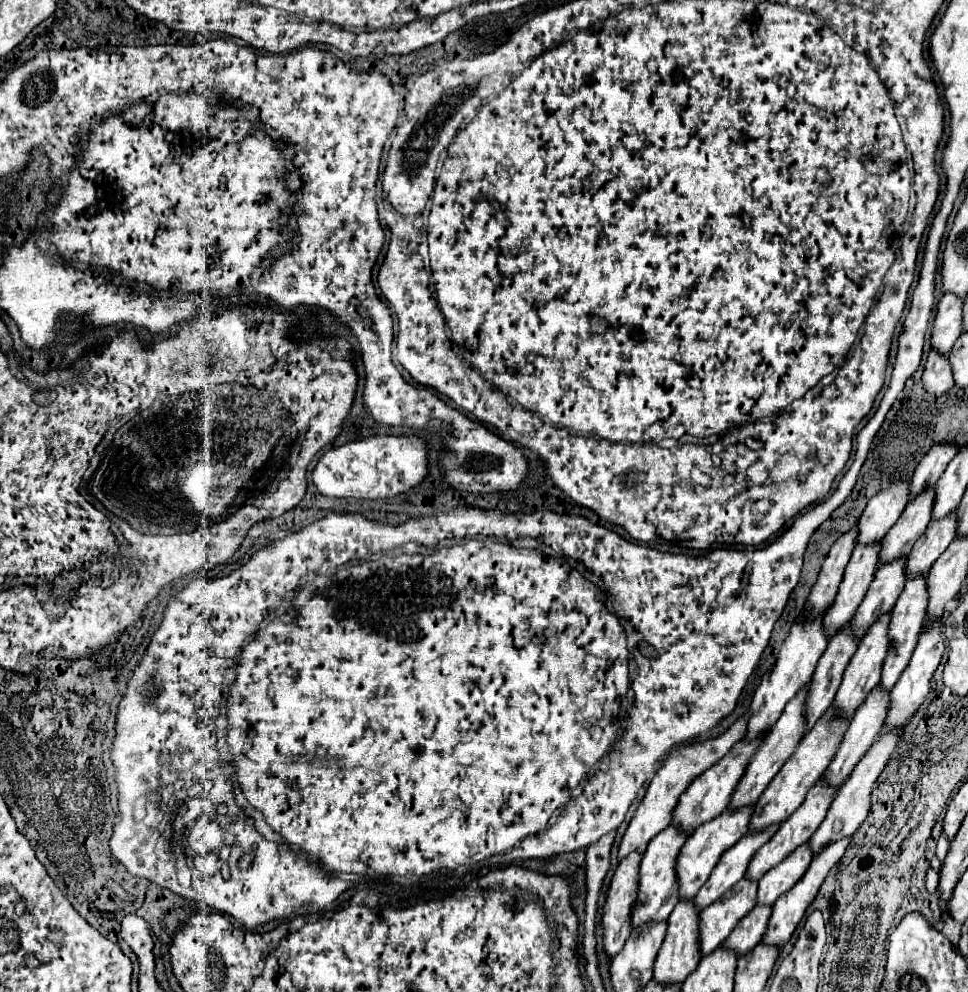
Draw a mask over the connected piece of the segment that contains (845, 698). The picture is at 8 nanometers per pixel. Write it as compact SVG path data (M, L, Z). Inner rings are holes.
M885 613L883 617L879 617L879 621L875 621L875 625L871 625L871 629L867 631L867 637L863 637L863 641L859 643L855 655L851 657L845 675L843 675L843 683L837 691L837 697L833 701L835 707L839 707L847 717L851 717L855 713L855 709L863 703L863 699L867 697L867 693L879 683L879 673L883 667L883 657L887 657L887 645L891 645L887 641L887 625L891 621L891 613Z

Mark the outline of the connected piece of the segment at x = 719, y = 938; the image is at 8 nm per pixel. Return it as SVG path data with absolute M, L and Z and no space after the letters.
M743 877L719 901L701 911L701 953L707 955L719 947L733 927L755 907L757 881Z

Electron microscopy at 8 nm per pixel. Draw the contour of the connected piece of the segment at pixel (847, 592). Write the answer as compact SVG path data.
M855 545L837 597L823 619L823 625L827 627L827 637L833 637L835 631L845 627L855 615L855 609L861 605L877 571L875 561L879 561L879 545Z

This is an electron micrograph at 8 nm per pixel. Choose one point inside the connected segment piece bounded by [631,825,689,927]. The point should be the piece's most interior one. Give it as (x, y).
(657, 897)

